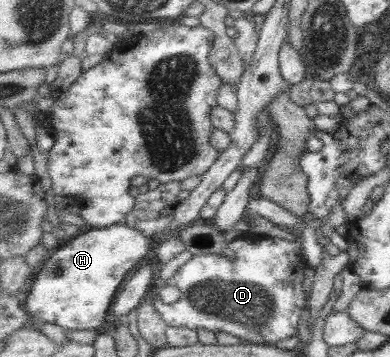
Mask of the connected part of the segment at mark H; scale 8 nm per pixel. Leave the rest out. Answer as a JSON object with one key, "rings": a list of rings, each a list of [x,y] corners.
{"rings":[[[118,224],[105,228],[92,228],[79,236],[65,239],[51,251],[44,266],[35,271],[36,275],[30,293],[26,299],[26,308],[39,320],[61,326],[67,330],[99,330],[109,322],[110,306],[115,298],[119,284],[125,276],[139,266],[149,254],[149,238],[144,232],[127,224]]]}

